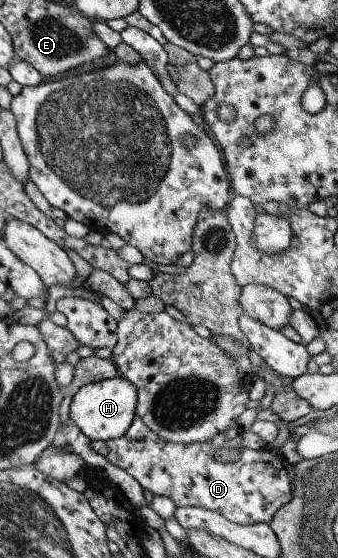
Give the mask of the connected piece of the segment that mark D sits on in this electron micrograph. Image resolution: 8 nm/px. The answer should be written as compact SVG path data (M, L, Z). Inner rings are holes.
M134 415L130 429L123 437L106 442L110 449L106 458L112 465L130 474L143 490L148 489L154 496L172 499L177 508L198 507L216 511L225 519L239 525L269 525L274 513L292 499L293 487L286 462L274 449L265 447L253 451L243 447L242 441L241 431L235 427L218 433L204 443L164 441L150 427L146 427L138 415ZM220 445L241 447L240 459L234 463L214 461L212 453Z

